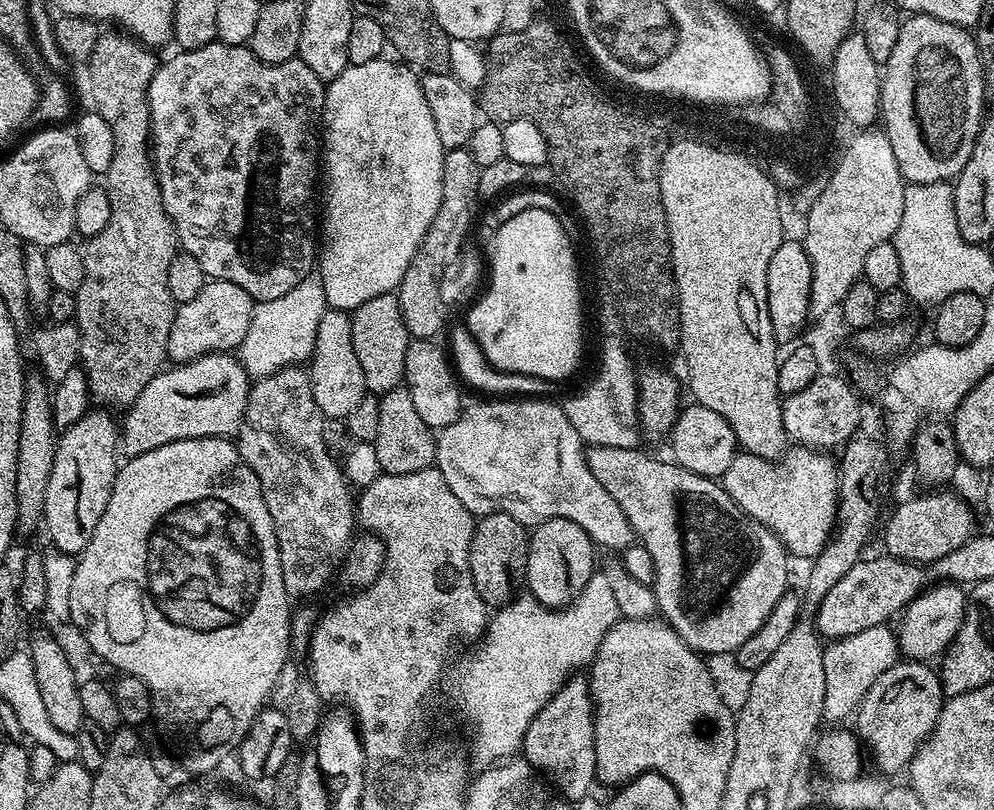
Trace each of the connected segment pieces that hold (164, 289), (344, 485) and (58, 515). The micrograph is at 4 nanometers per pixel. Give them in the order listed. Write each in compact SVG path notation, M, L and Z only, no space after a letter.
M116 34L120 36L101 35L100 40L94 46L94 54L88 60L86 71L88 71L88 80L92 83L92 100L94 103L94 111L102 118L106 118L106 122L110 125L110 130L114 130L114 162L110 162L106 173L106 191L110 198L110 222L106 222L106 230L99 232L97 236L87 237L86 243L83 245L84 265L86 266L86 274L82 278L82 286L74 293L76 297L76 314L74 323L80 332L80 359L79 363L84 370L84 377L88 380L88 394L93 401L96 400L97 405L103 406L108 410L127 410L134 402L134 398L138 398L138 394L142 394L142 390L146 390L146 382L150 382L150 378L154 378L165 367L168 360L168 343L170 342L170 326L174 326L174 318L176 317L177 303L176 299L170 294L170 285L167 280L170 279L170 262L174 262L178 251L178 241L176 238L176 228L172 224L170 214L166 214L166 206L162 206L162 194L160 187L156 181L156 171L152 169L152 153L150 151L150 137L152 127L150 126L150 110L148 109L148 87L150 80L154 78L158 67L158 60L155 60L153 53L145 48L143 44L137 42L133 37L127 34Z
M295 366L279 369L251 385L244 425L238 433L242 458L250 470L254 470L262 486L266 510L270 510L274 522L282 562L282 582L293 601L304 600L327 586L344 556L344 547L352 536L352 524L354 528L354 496L348 493L350 485L341 465L332 461L324 445L324 424L326 417L318 410L318 402L314 402L312 377L303 367Z
M89 410L82 418L78 418L78 422L74 422L74 426L63 429L59 433L56 442L56 453L54 454L54 462L52 463L52 473L50 474L50 482L44 491L44 514L42 524L48 527L48 536L52 539L51 547L57 552L64 552L70 557L75 557L77 554L84 551L84 547L90 542L90 538L94 538L94 530L98 526L98 521L102 518L102 510L106 510L106 502L110 502L110 494L112 487L116 481L116 473L118 471L118 459L116 460L116 452L118 456L118 424L112 421L113 413L108 410Z

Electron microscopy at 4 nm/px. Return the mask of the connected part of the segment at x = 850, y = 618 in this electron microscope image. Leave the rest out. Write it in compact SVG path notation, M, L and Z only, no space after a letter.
M880 554L877 560L868 560L869 558L862 558L850 570L846 570L846 574L842 578L838 578L838 582L831 590L822 597L819 597L816 608L816 624L814 628L821 637L829 641L840 640L843 636L850 634L858 634L858 630L866 630L875 624L883 624L889 618L887 616L895 617L897 613L908 607L914 595L916 583L920 580L921 569L917 565L910 564L906 560L896 560L893 556L887 554Z

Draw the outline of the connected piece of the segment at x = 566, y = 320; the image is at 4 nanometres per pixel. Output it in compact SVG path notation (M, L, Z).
M542 209L523 210L522 214L495 229L494 236L492 281L467 309L466 327L493 367L503 372L560 382L582 363L580 304L576 304L576 276L572 276L572 255L577 251L573 237L569 229L562 227L557 216Z

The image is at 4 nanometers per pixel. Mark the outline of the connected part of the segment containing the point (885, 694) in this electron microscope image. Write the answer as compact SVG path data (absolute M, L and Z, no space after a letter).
M902 660L897 662L894 667L890 667L874 680L854 714L855 733L860 742L864 743L867 749L870 748L872 756L880 768L878 770L883 775L893 776L892 774L900 771L903 767L905 769L911 765L920 745L933 732L937 719L940 717L944 701L943 688L937 677L928 678L927 668L929 667L925 663L919 661Z

